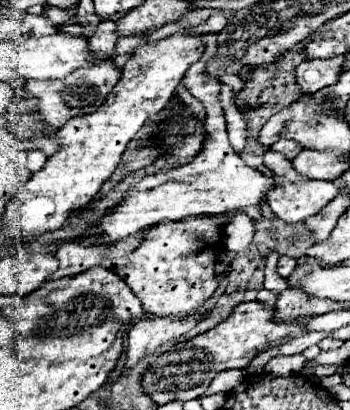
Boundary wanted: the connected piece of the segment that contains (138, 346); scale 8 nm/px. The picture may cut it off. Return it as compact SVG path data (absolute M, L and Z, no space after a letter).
M188 315L188 317L154 317L138 321L128 333L128 361L126 369L132 369L140 359L148 353L154 353L158 347L166 345L170 339L188 333L204 315Z

